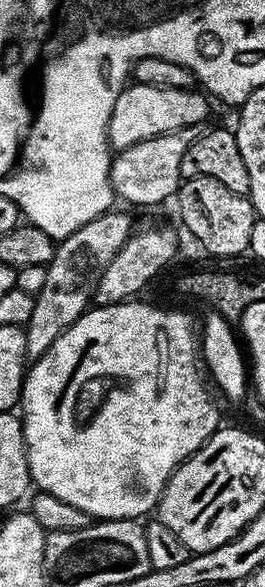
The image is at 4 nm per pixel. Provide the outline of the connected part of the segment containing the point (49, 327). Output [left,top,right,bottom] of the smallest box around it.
[27,211,133,359]

